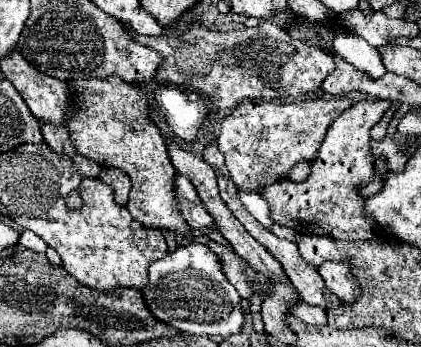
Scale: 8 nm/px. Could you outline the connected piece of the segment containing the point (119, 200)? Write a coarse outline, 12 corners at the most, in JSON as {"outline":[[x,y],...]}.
{"outline":[[103,167],[97,179],[113,187],[117,205],[127,205],[131,177]]}

